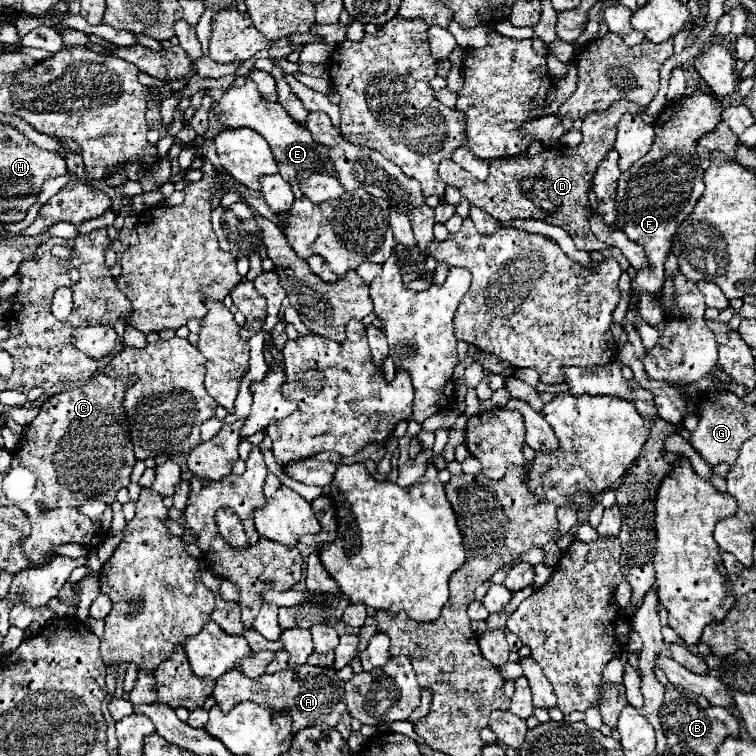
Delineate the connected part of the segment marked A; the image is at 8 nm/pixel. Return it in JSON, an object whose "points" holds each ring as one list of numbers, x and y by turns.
{"points":[[301,664,299,668,287,668,271,676,263,674,259,680,249,678,239,670,227,670,223,676,219,676,213,688,213,698,217,700,223,712,229,712,235,704,243,700,251,700,255,704,269,704,269,708,275,708,275,712,291,716,293,732,297,732,307,726,333,728,339,722,339,718,347,714,343,686,345,682,337,676,335,668,323,668,323,666,311,666,311,664]]}

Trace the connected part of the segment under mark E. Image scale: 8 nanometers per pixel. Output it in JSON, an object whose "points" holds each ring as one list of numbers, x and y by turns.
{"points":[[249,74,245,76,243,86,233,86,233,88,225,90,223,96,217,102,213,102,211,112,217,118,217,122,227,126,227,128,245,126,245,128,251,128,251,130,259,132,267,140,267,144,269,144,269,148,271,148,271,152,273,152,273,156,277,160,279,174,287,182,291,178,309,178,315,172,331,172,331,174,335,174,335,168,333,168,333,164,329,160,327,148,319,146,311,138,311,132,307,128,299,128,299,124,295,124,295,120,291,120,287,116,287,112,283,112,283,106,279,102,265,100,257,92,255,82,251,80]]}

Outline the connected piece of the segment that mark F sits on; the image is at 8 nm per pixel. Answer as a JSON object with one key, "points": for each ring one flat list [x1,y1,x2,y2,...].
{"points":[[701,90,667,104,655,121,655,144,643,158,623,172,617,182,615,200,621,204,621,230,647,252,649,262,649,268,639,268,631,280,631,290,637,294,657,294,663,288,663,264,671,252,673,236,679,224,683,224,693,212,705,190,703,168,699,166,699,156,695,152,697,138,717,126,721,110,721,102]]}

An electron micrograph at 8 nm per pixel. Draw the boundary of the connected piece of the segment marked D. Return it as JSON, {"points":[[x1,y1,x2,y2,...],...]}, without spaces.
{"points":[[619,100,619,102,611,104,611,108,607,108,607,112,587,116,587,120,583,120,583,126,581,126,583,140,577,148,551,146,535,156,519,154,519,156,491,160,491,174,483,182,475,180,467,170,457,166,453,160,443,160,439,166,441,180,449,186,459,188,461,194,471,202,471,206,479,206,479,208,487,210,493,218,497,218,501,222,515,220,515,218,535,218,535,220,543,220,543,222,555,224,555,226,567,228,567,234,573,238,573,242,579,250,589,250,589,252,599,250,605,257,616,259,622,271,627,271,630,263,622,252,597,240,595,234,591,230,587,230,589,228,587,188,591,186,591,178,593,178,597,164,613,148,619,118,625,112,631,112,631,108,633,108,631,102]]}

